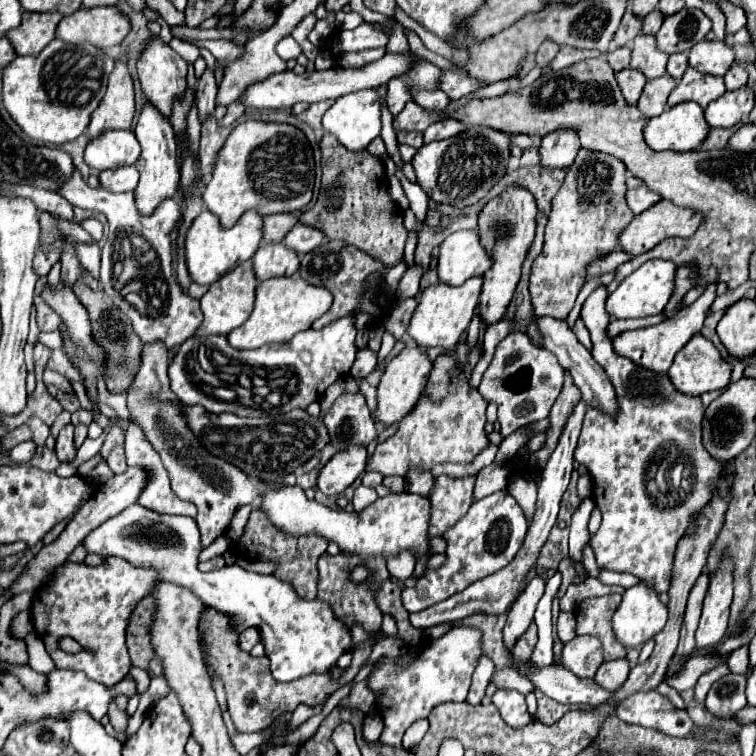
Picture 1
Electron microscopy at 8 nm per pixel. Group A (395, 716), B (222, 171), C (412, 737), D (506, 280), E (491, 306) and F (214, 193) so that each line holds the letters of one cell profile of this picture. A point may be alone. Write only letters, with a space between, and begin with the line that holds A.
A
B F
C
D E

